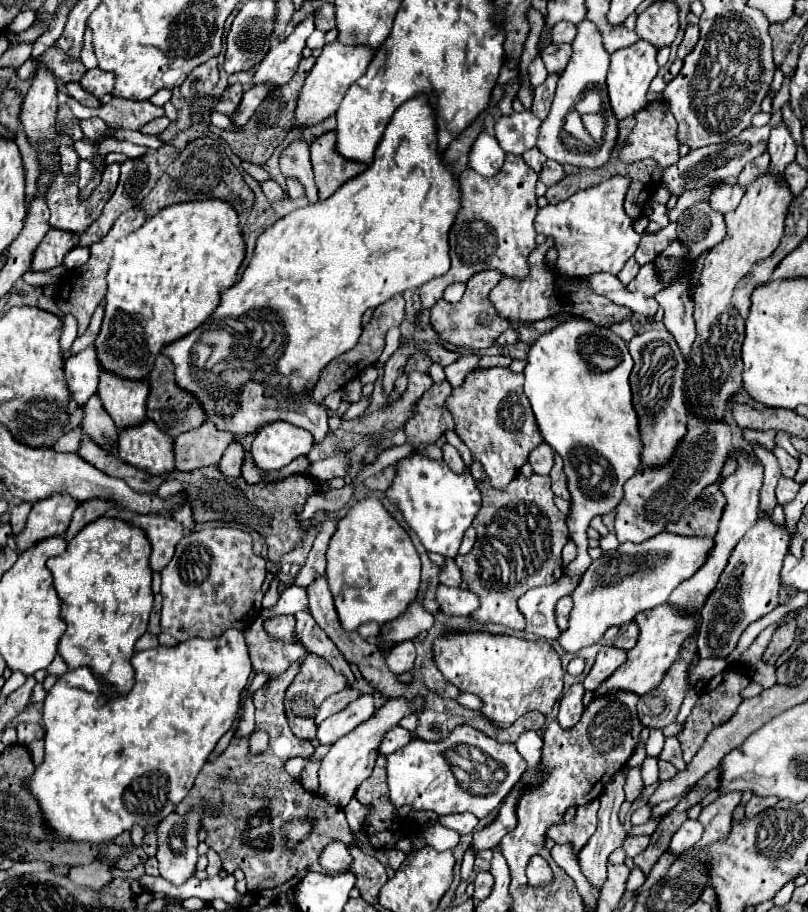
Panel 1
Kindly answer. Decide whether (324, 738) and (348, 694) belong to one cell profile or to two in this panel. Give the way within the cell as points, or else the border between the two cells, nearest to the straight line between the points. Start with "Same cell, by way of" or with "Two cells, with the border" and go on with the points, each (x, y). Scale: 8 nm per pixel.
Two cells, with the border (317, 727), (319, 727), (323, 720), (337, 712), (341, 712), (349, 702), (363, 695)

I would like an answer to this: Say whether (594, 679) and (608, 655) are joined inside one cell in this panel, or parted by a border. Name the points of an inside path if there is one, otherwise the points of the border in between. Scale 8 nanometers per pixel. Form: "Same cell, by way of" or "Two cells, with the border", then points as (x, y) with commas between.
Same cell, by way of (596, 675), (604, 663)

